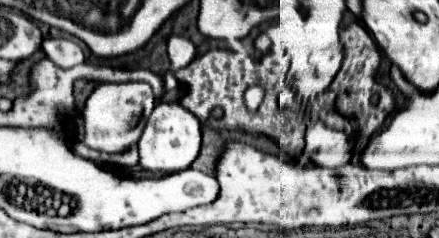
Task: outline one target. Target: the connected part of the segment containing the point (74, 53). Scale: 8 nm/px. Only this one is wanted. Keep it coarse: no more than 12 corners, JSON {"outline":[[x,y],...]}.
{"outline":[[66,38],[42,42],[46,56],[62,68],[82,64],[82,48]]}

